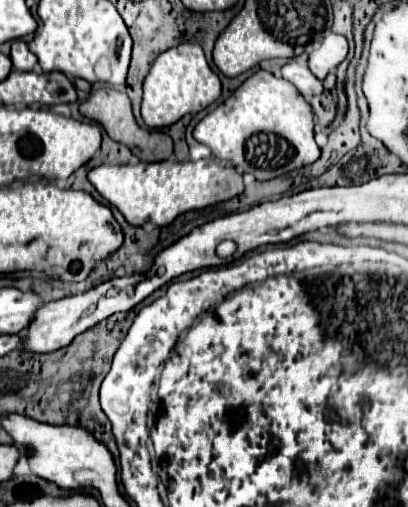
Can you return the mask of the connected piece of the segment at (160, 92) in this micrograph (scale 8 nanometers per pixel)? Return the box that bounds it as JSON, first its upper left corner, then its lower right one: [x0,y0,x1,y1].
[141,42,221,128]

